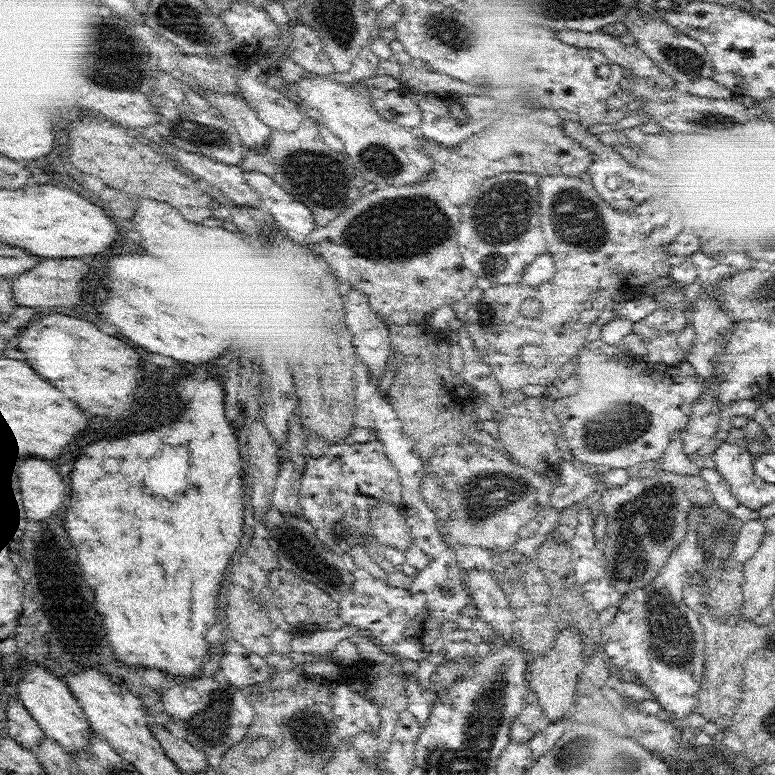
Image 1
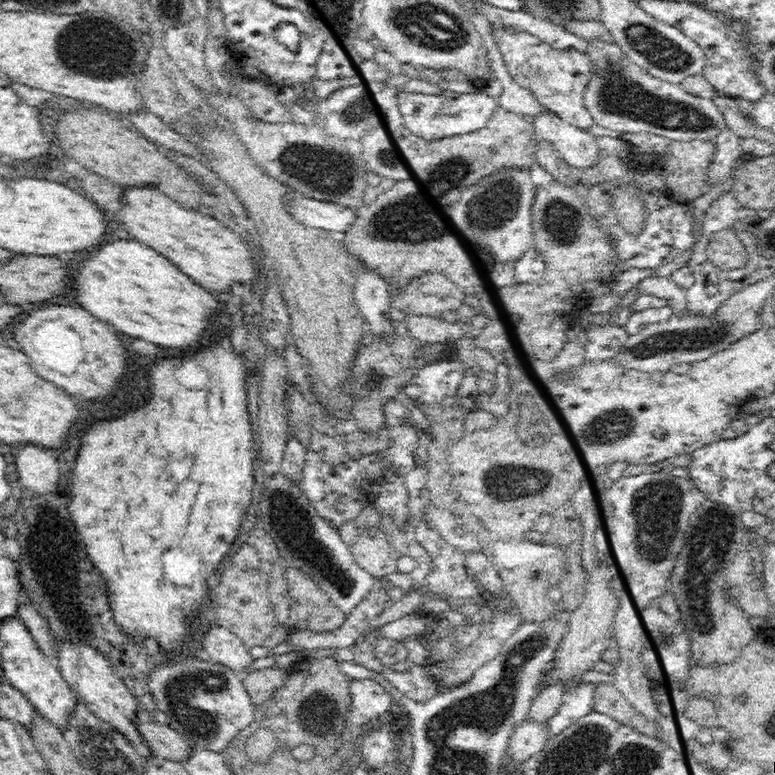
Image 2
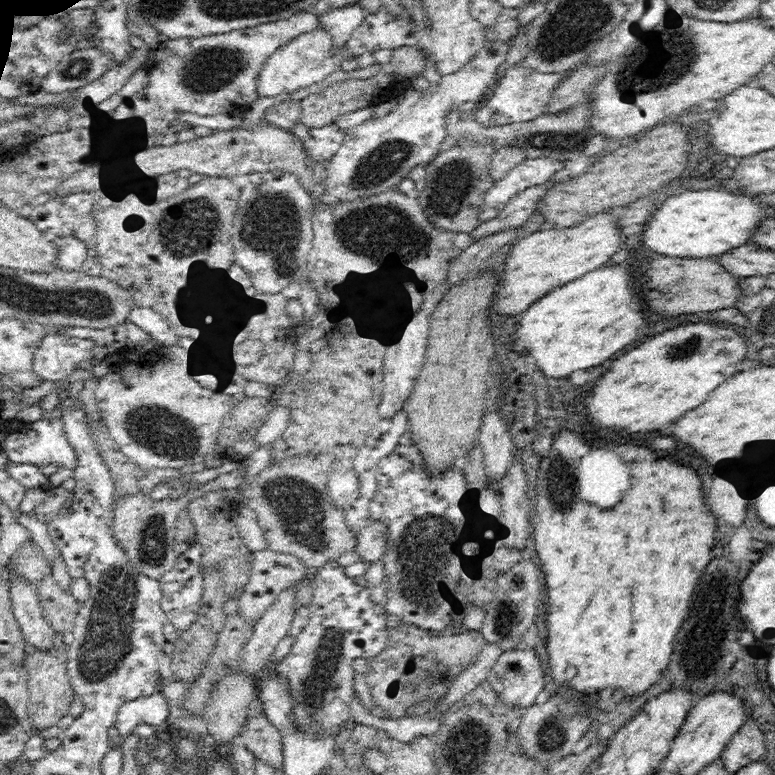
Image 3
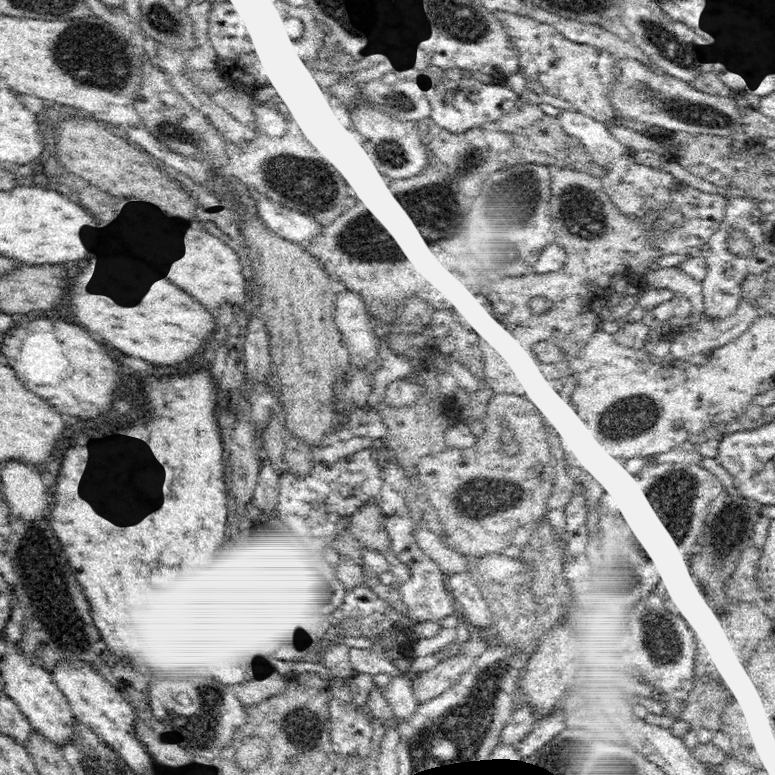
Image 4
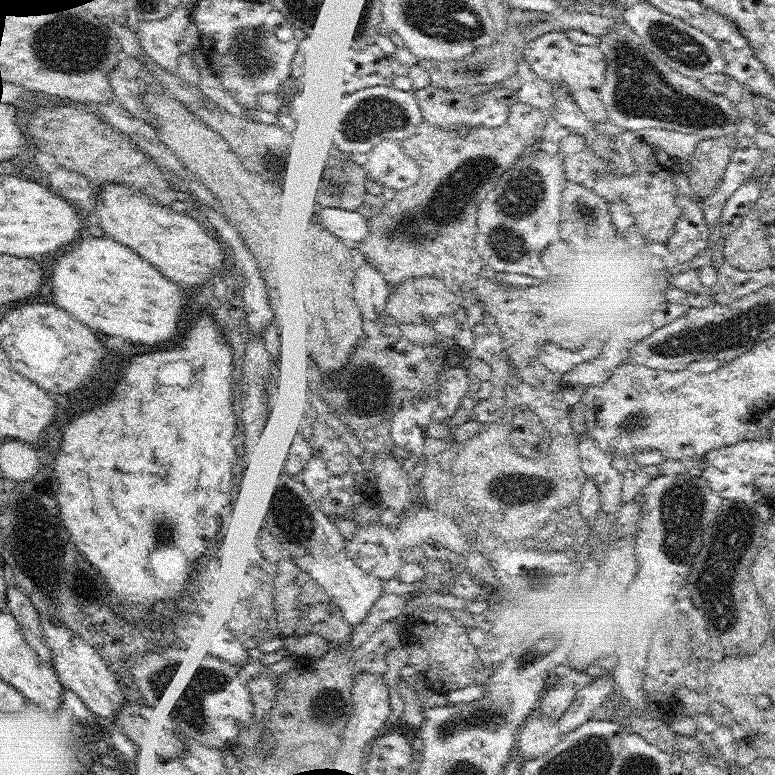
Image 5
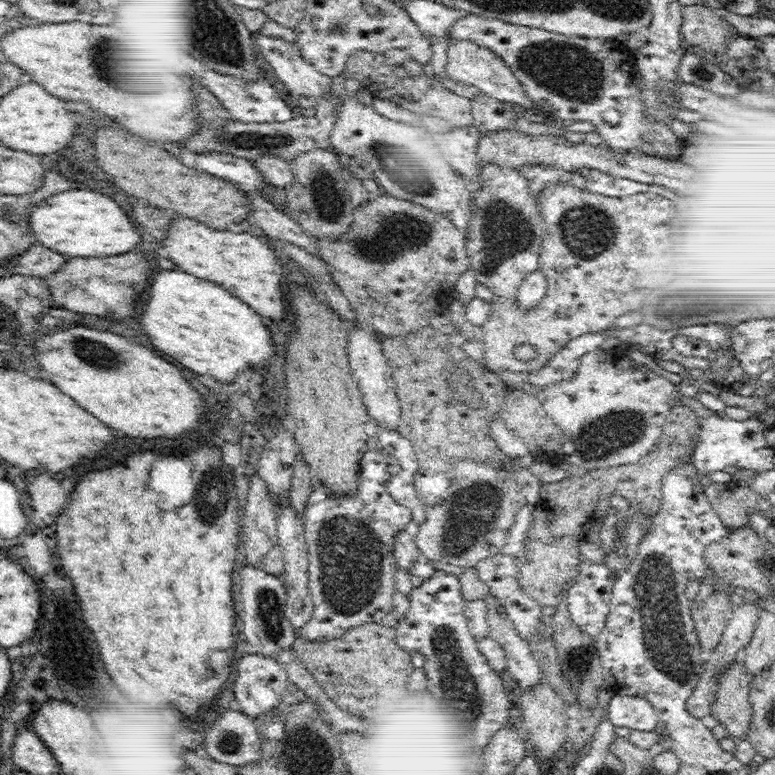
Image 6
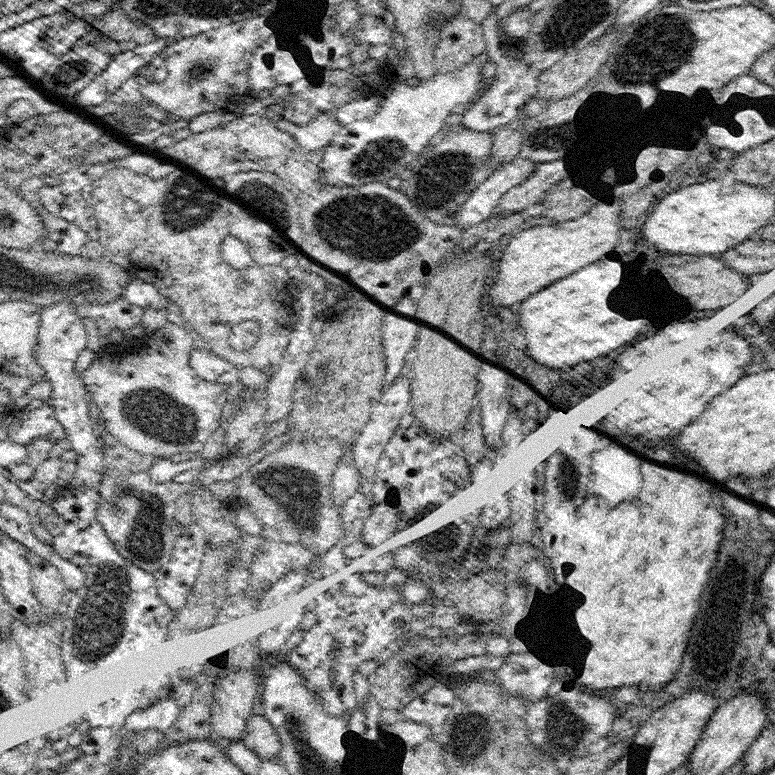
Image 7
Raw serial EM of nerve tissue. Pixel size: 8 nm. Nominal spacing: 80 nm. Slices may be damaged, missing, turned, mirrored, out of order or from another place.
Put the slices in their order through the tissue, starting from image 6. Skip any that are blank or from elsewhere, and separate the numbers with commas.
6, 3, 7, 1, 4, 2, 5

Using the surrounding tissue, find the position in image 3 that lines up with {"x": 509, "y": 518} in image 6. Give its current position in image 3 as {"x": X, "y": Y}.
{"x": 265, "y": 518}

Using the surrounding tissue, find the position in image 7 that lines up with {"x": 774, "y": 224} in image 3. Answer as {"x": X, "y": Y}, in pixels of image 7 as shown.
{"x": 767, "y": 219}

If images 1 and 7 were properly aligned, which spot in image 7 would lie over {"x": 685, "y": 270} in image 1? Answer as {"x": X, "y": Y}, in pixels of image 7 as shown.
{"x": 90, "y": 250}

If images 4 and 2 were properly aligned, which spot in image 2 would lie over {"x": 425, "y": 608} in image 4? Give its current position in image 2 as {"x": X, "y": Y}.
{"x": 447, "y": 594}

